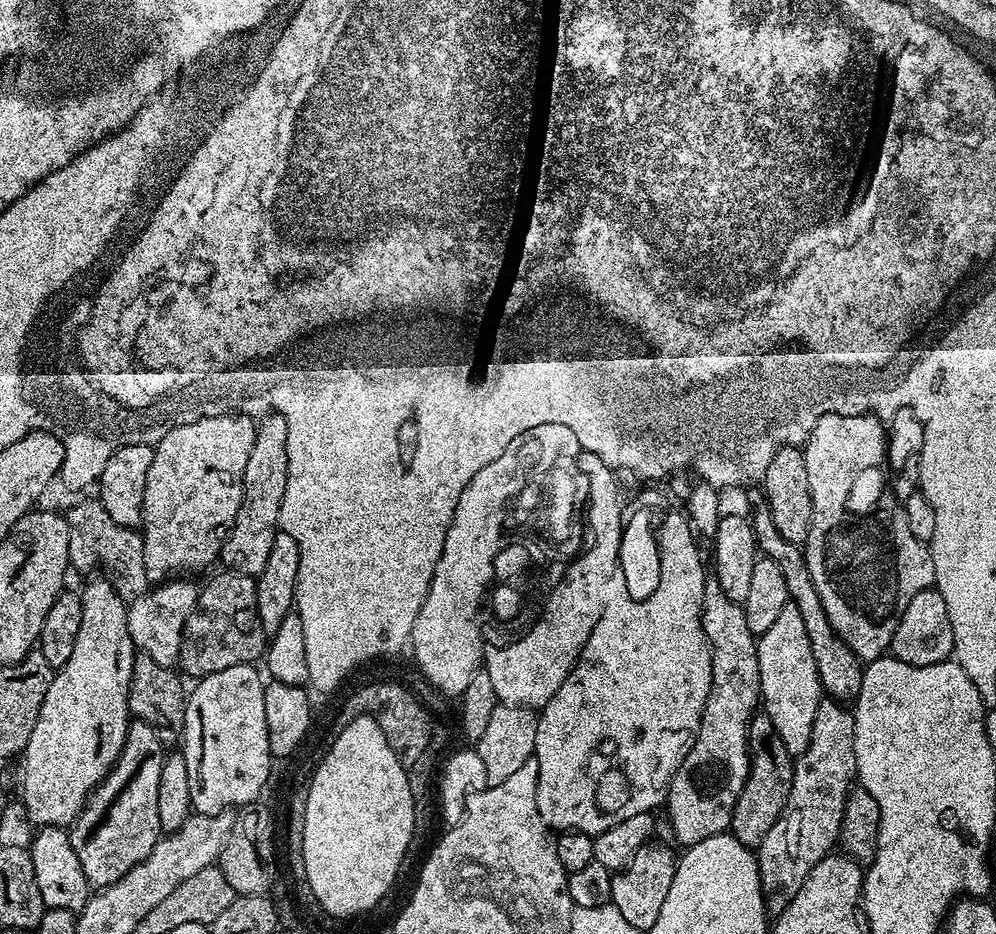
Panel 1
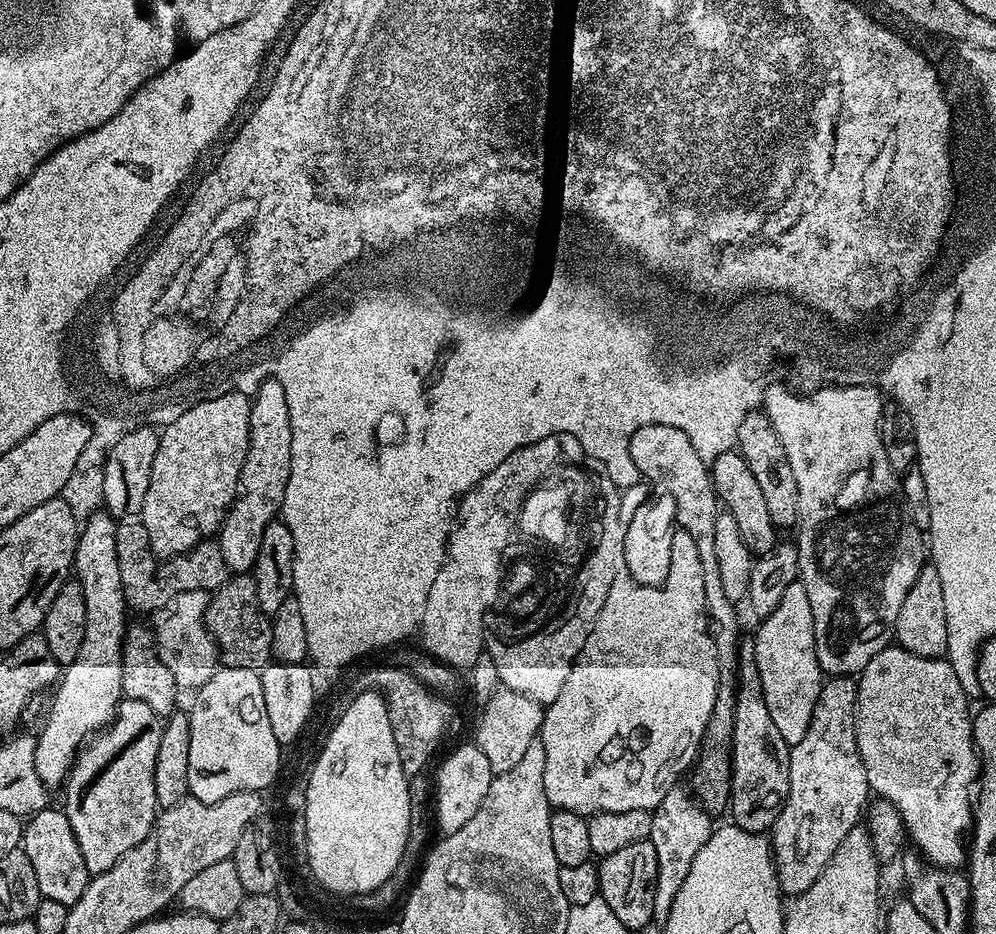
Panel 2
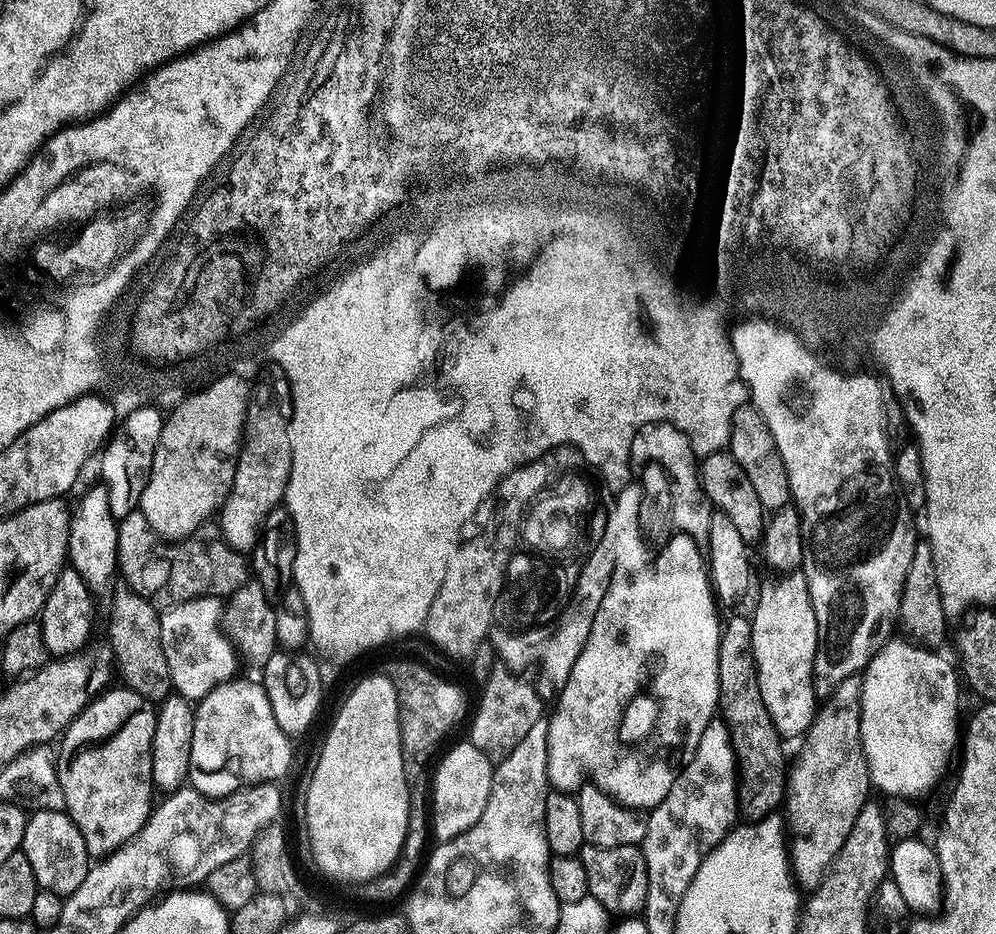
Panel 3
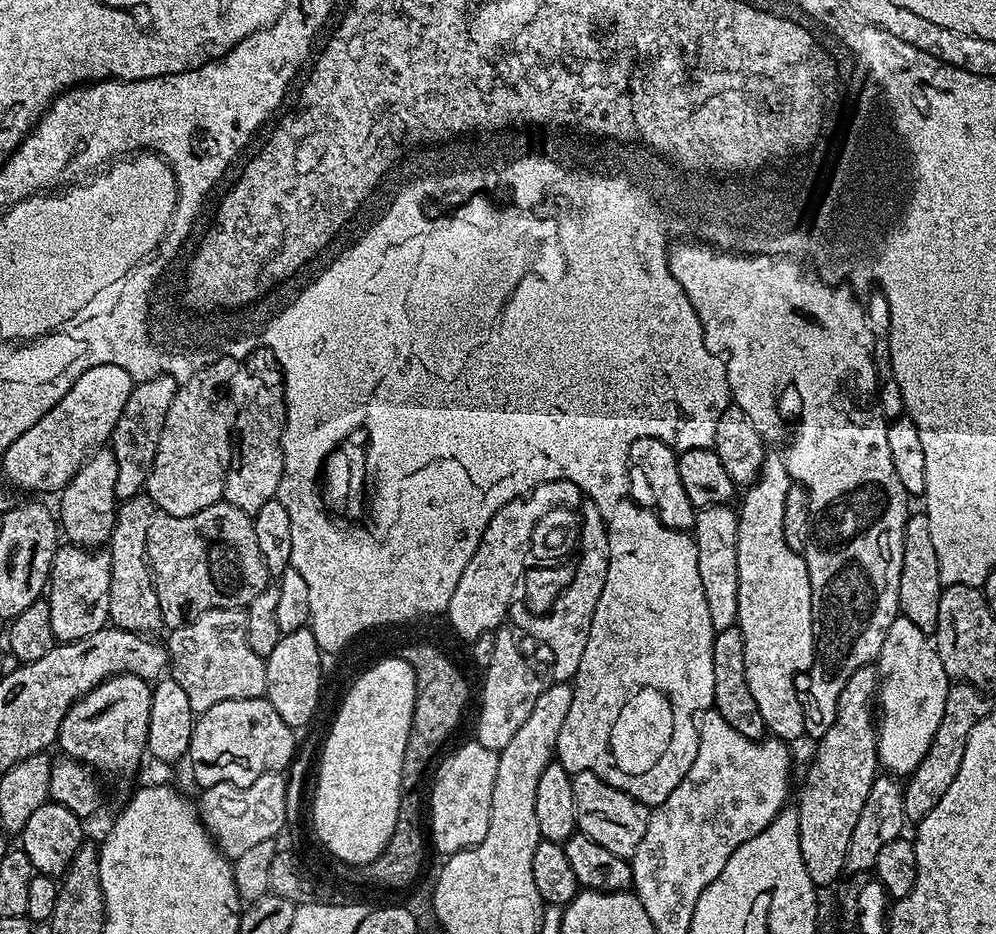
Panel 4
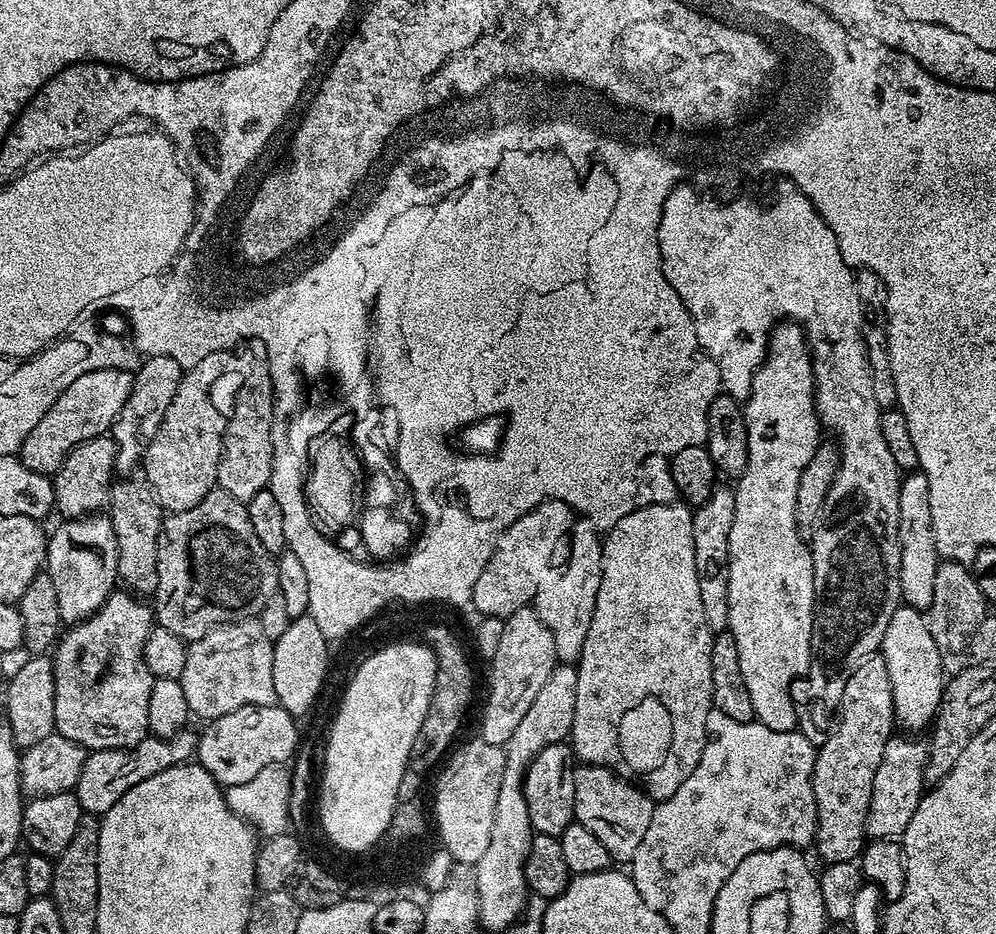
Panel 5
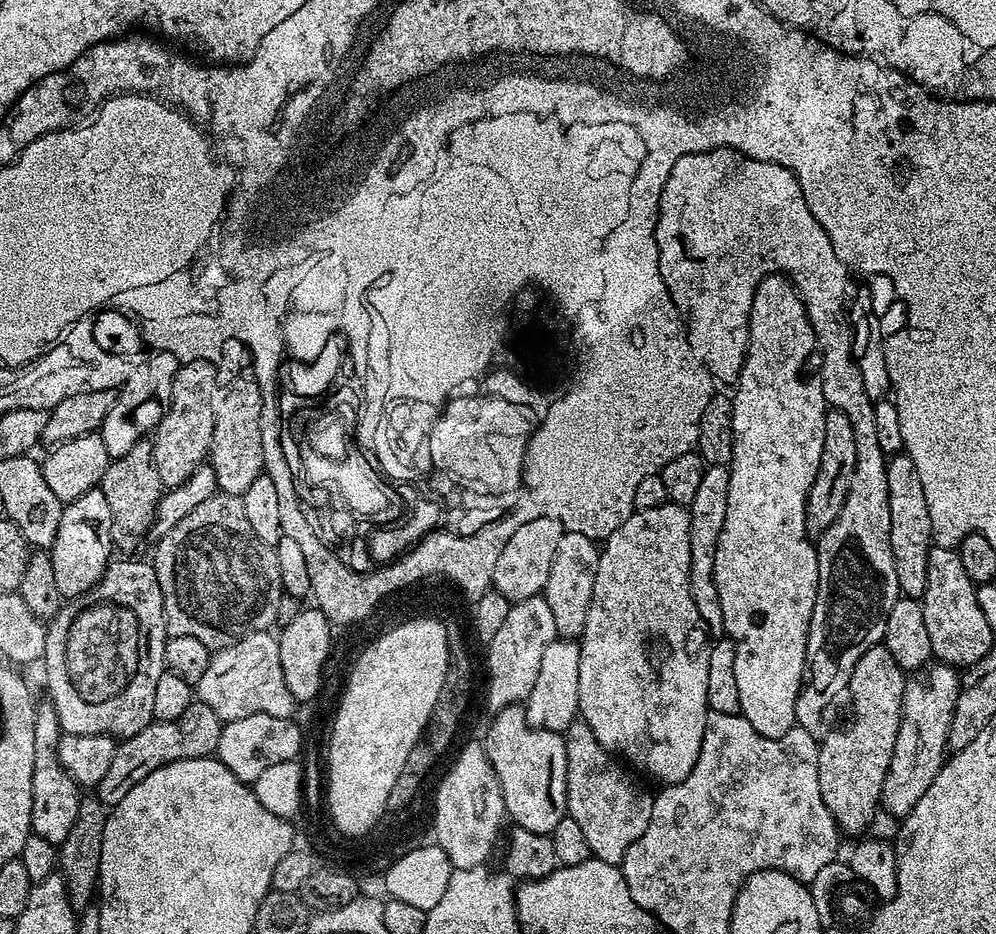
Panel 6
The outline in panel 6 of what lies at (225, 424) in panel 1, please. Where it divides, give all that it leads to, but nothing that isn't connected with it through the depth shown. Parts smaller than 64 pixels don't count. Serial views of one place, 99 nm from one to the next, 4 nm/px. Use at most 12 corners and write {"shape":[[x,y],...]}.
{"shape":[[181,363],[151,437],[165,489],[207,461],[213,367]]}

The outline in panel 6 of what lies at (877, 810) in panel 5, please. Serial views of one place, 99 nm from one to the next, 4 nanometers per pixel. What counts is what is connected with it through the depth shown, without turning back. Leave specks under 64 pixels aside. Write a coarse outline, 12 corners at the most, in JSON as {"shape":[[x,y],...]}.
{"shape":[[933,663],[905,681],[879,807],[903,818],[949,751],[962,676]]}

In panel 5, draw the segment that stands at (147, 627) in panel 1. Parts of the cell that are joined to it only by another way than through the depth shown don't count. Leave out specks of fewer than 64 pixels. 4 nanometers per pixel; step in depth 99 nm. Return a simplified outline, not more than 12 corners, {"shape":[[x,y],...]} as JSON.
{"shape":[[256,618],[191,641],[179,679],[211,722],[275,704],[273,643]]}

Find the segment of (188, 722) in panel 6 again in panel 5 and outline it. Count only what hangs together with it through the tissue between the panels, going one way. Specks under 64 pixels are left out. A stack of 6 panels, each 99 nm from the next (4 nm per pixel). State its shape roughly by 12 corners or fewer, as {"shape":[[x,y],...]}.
{"shape":[[197,733],[147,735],[84,760],[74,789],[102,814],[138,782],[196,756]]}

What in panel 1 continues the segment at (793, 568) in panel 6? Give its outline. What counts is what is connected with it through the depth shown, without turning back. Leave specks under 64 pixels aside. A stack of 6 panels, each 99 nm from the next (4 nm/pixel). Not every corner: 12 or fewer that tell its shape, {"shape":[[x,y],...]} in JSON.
{"shape":[[798,606],[756,641],[763,715],[793,758],[822,699]]}

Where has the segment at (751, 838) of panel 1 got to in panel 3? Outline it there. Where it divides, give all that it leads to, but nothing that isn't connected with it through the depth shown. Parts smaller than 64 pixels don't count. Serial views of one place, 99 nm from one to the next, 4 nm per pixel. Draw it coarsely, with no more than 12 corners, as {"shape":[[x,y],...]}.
{"shape":[[723,621],[719,719],[749,821],[785,803],[785,741],[758,690],[752,621]]}

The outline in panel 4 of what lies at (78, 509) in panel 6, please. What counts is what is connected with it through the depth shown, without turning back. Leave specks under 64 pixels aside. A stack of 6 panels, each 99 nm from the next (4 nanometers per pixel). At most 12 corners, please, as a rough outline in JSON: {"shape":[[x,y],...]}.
{"shape":[[57,547],[50,630],[65,644],[109,623],[107,551]]}

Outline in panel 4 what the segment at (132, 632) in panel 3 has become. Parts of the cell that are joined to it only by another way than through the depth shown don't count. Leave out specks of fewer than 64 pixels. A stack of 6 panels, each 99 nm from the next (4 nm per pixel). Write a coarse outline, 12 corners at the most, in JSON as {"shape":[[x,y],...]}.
{"shape":[[147,494],[119,501],[106,545],[108,618],[122,630],[165,627],[146,530]]}

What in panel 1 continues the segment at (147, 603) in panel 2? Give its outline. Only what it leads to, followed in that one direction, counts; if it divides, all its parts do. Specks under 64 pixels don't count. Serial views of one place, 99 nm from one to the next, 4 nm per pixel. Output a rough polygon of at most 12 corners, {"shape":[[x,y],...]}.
{"shape":[[99,499],[66,512],[73,569],[104,568],[126,602],[149,591],[144,537]]}

